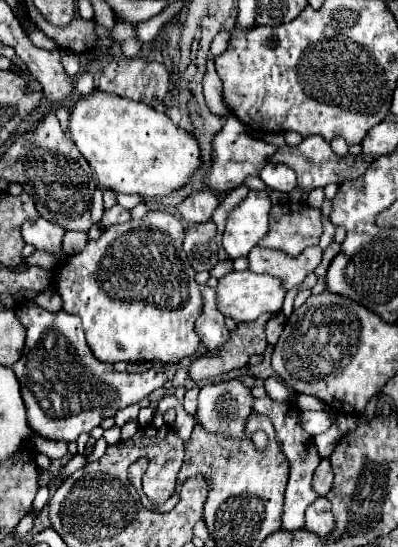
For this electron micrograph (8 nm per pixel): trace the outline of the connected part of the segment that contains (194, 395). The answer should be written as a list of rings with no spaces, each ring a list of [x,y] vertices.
[[[192,386],[186,396],[184,396],[184,410],[188,414],[196,414],[196,406],[198,406],[198,392],[200,392],[200,386]]]

